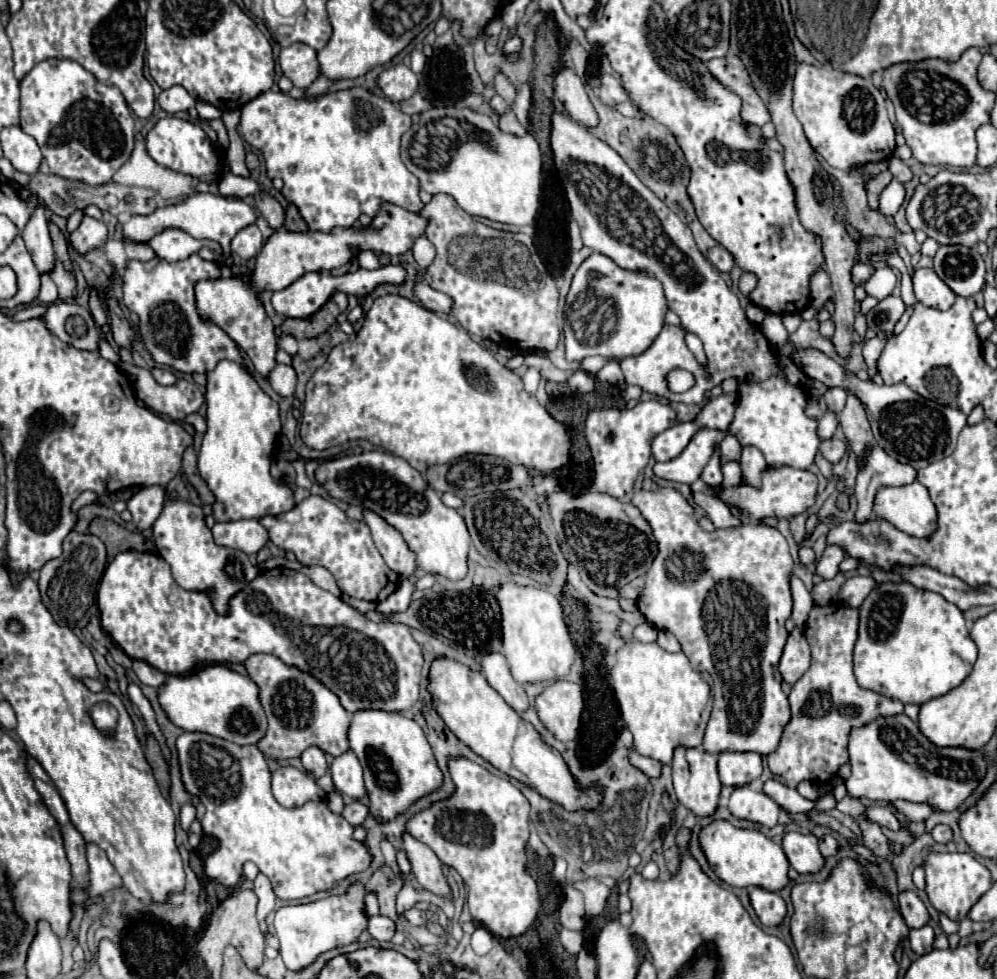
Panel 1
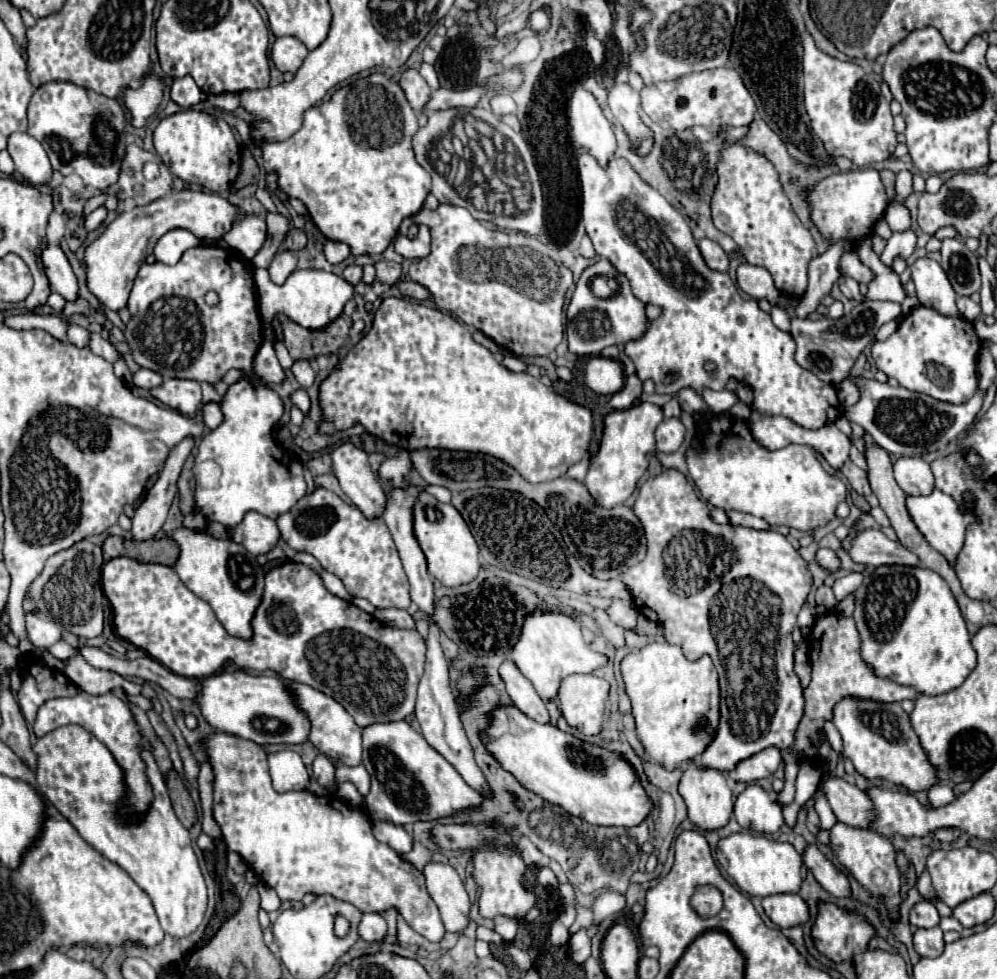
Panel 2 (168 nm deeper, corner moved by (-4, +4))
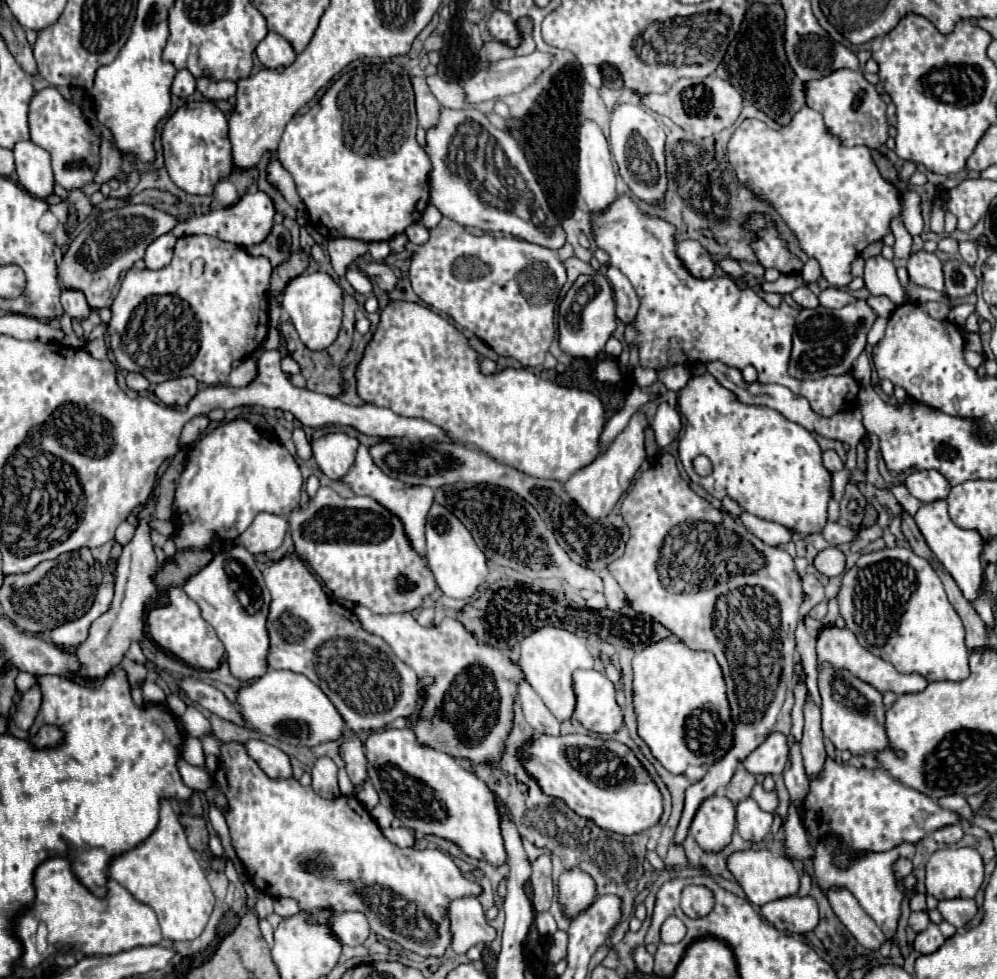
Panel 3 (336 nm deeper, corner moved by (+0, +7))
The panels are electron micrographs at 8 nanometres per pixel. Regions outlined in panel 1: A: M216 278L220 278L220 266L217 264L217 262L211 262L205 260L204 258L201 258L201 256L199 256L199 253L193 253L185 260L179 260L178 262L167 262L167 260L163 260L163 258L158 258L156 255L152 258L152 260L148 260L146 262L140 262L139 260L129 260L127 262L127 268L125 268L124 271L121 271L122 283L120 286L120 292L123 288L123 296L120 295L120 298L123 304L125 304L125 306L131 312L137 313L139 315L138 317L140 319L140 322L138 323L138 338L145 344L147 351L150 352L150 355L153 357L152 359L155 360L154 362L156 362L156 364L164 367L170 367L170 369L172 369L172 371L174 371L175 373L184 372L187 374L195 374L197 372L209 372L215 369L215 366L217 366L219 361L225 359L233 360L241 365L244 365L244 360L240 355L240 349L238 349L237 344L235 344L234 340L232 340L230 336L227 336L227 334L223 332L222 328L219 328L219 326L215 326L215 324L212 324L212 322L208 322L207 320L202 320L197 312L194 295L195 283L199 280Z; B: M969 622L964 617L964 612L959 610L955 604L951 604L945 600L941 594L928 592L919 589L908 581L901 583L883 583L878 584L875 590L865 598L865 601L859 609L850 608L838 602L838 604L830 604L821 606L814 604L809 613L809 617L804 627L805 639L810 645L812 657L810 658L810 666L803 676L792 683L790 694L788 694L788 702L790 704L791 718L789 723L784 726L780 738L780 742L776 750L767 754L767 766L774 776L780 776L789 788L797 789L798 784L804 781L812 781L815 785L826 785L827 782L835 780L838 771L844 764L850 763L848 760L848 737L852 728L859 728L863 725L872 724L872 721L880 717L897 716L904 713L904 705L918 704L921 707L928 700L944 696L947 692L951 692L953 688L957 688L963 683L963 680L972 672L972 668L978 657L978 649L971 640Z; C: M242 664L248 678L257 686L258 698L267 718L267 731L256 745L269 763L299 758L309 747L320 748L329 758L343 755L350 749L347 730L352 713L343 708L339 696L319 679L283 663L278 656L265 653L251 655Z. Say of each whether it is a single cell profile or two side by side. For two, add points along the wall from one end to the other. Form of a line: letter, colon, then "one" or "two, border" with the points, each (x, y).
A: one
B: two, border (859, 609), (857, 637), (851, 658), (854, 678), (864, 689), (870, 689), (904, 704)
C: one

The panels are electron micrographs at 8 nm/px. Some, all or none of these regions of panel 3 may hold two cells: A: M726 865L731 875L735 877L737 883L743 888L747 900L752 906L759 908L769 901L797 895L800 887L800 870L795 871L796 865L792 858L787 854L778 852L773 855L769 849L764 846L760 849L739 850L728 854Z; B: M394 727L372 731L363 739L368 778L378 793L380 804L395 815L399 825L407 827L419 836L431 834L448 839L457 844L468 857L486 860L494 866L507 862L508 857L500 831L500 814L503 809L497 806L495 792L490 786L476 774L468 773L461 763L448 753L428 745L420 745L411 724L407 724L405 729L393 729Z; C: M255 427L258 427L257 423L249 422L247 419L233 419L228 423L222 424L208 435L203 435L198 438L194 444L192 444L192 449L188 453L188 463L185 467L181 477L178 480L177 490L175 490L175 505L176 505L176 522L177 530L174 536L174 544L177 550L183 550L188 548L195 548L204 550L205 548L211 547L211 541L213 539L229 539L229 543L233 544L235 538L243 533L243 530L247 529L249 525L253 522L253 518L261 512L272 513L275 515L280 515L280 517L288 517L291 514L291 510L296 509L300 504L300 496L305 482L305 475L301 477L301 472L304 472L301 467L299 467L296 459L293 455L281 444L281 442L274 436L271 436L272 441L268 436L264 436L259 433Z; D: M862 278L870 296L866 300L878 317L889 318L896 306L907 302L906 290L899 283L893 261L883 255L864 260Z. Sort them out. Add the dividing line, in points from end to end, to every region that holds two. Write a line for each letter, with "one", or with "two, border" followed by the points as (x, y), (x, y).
A: one
B: one
C: one
D: two, border (870, 296), (884, 295), (895, 306)

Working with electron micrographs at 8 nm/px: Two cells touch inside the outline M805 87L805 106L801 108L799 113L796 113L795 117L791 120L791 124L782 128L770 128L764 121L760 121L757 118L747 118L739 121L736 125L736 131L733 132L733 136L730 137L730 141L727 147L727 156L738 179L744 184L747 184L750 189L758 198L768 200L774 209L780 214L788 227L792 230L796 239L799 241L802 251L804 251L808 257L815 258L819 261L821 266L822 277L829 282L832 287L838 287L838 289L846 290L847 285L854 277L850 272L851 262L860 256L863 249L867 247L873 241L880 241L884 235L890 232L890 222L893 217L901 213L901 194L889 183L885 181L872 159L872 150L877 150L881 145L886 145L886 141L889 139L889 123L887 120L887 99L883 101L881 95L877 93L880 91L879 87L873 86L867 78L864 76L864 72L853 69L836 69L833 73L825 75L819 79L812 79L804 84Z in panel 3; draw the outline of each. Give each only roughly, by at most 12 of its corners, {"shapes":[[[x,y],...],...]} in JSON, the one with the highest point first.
{"shapes":[[[836,69],[804,84],[844,147],[889,139],[887,99],[864,72]],[[820,113],[739,121],[727,152],[846,290],[902,196]]]}

